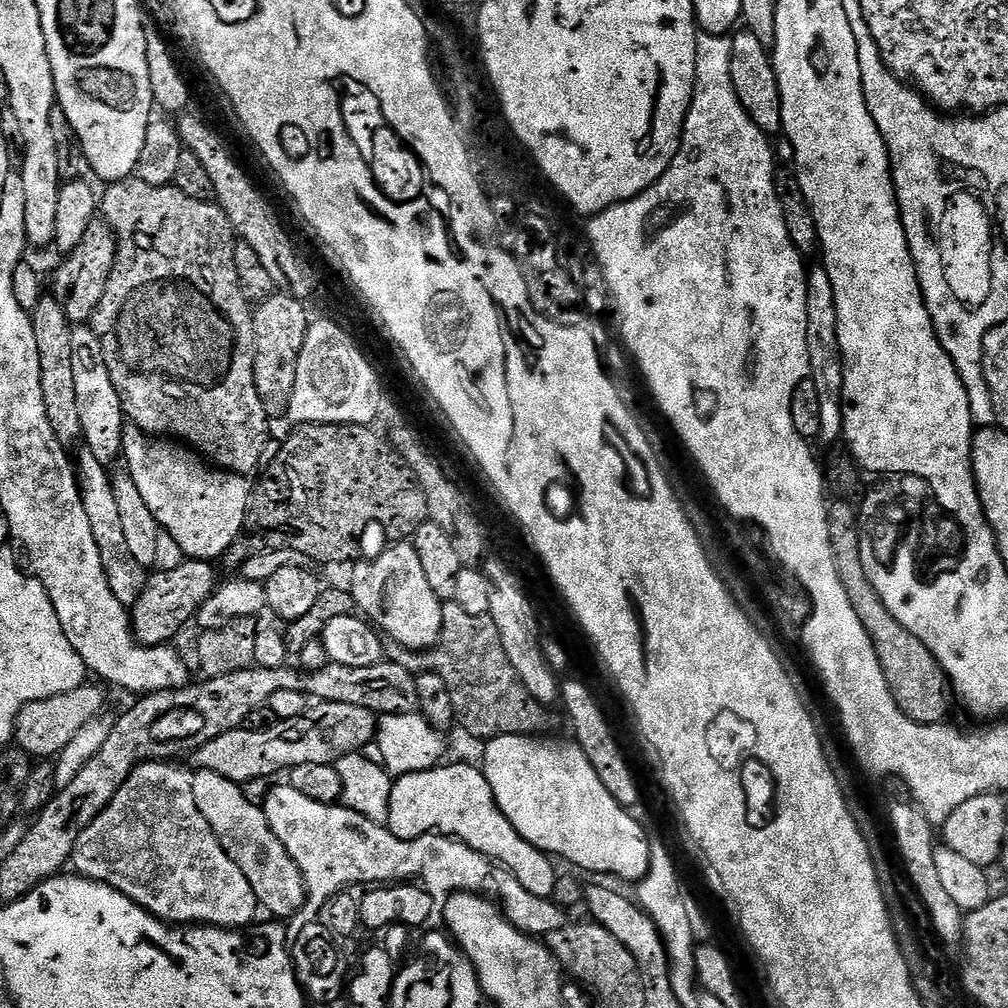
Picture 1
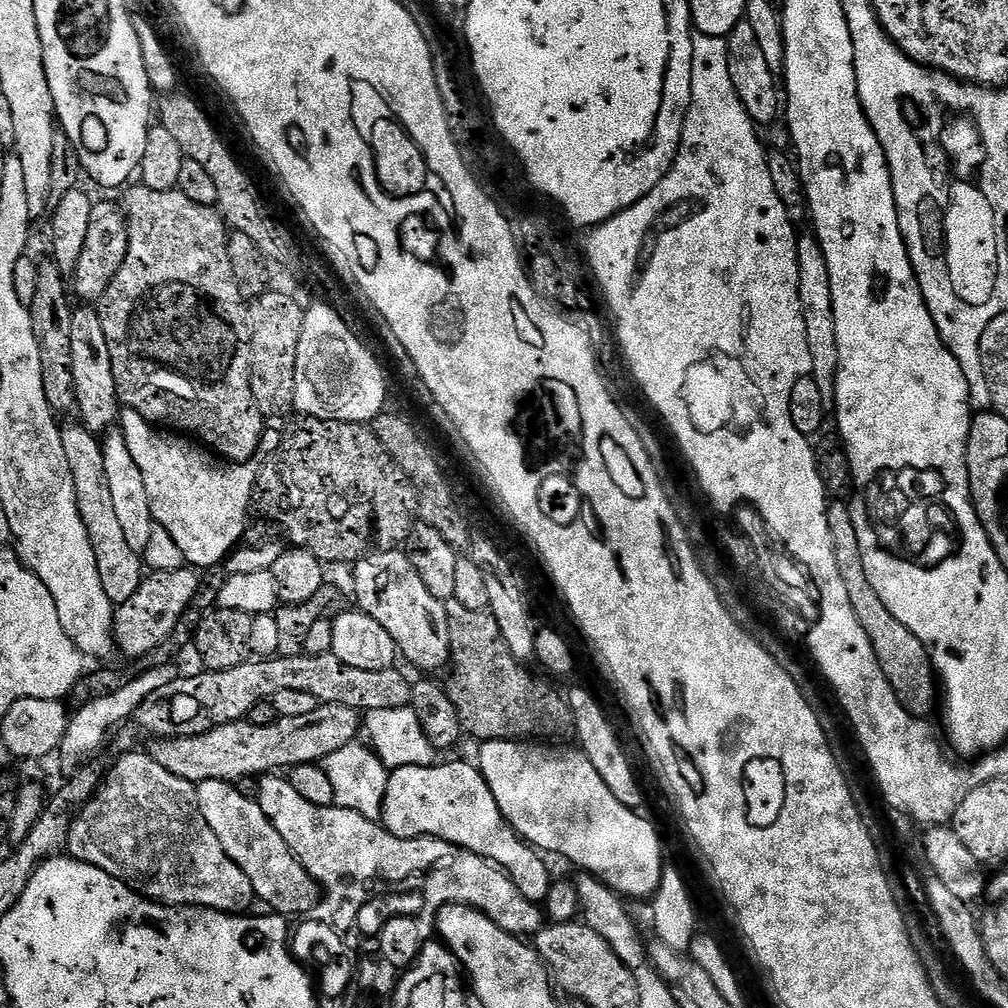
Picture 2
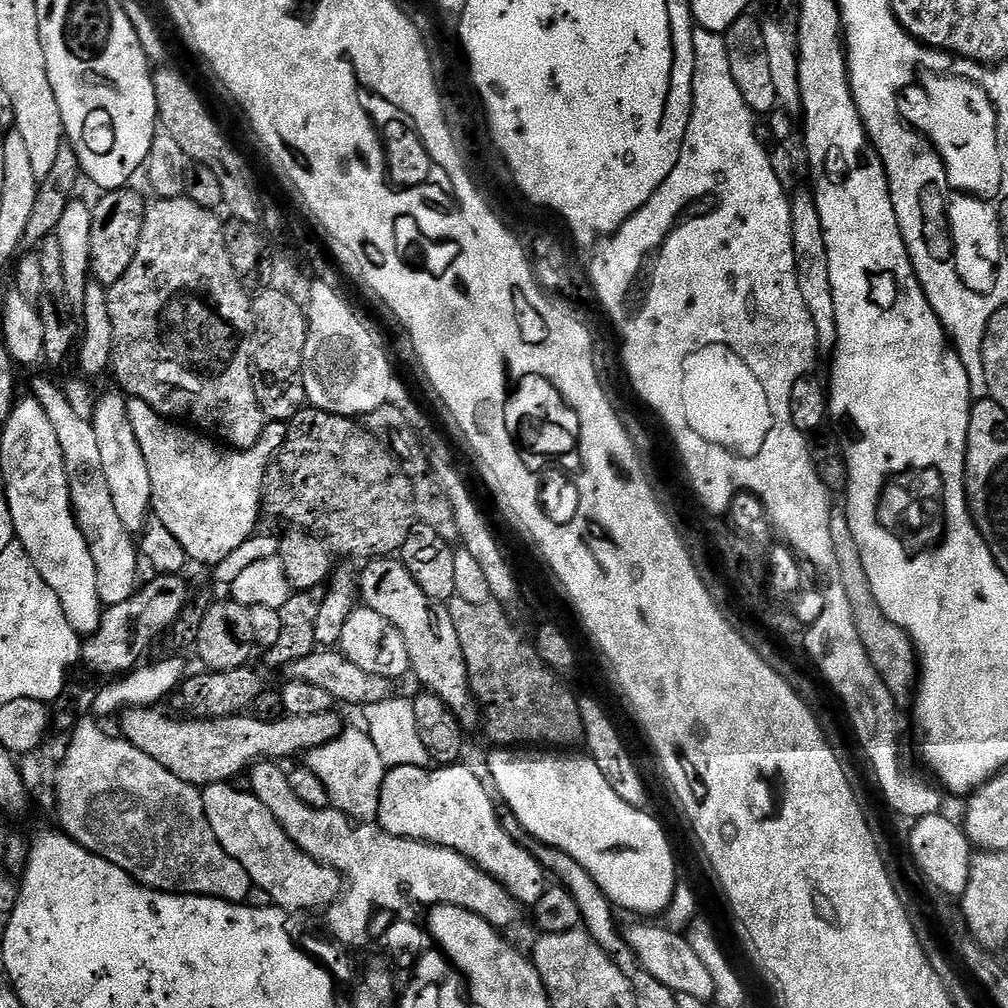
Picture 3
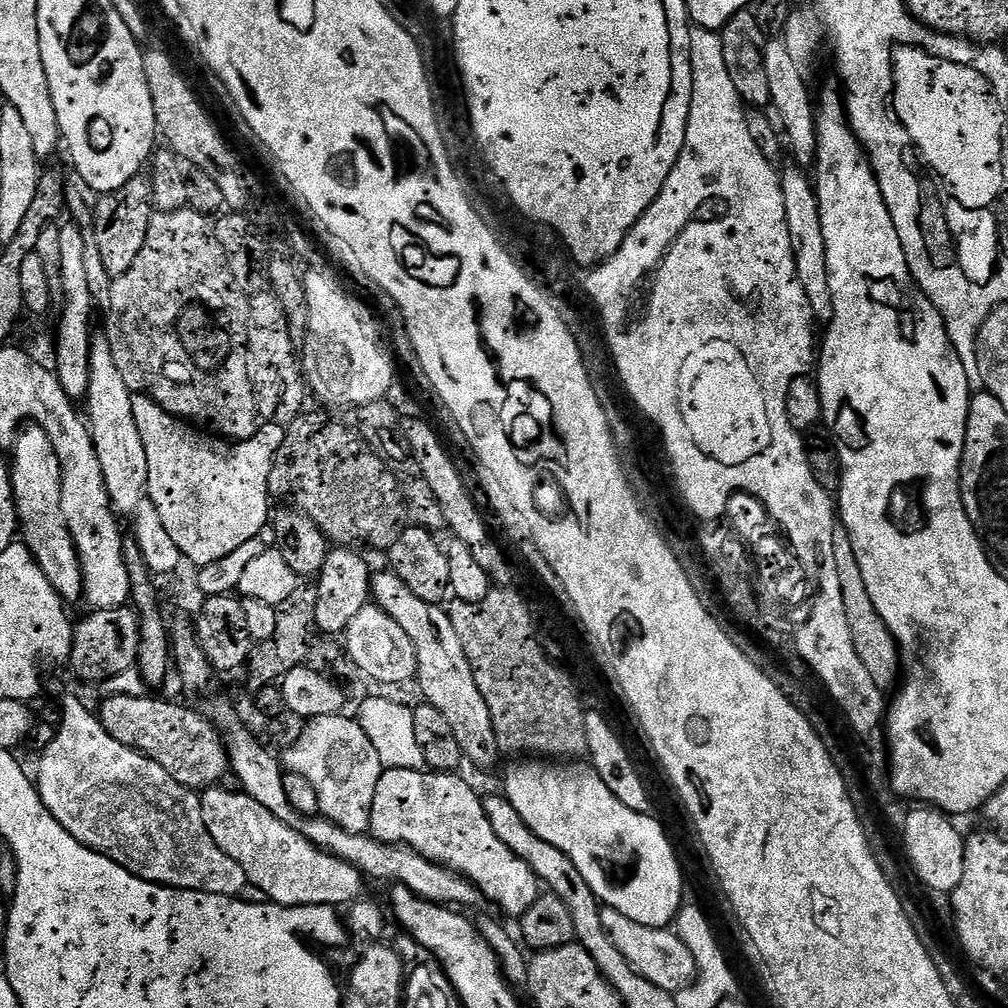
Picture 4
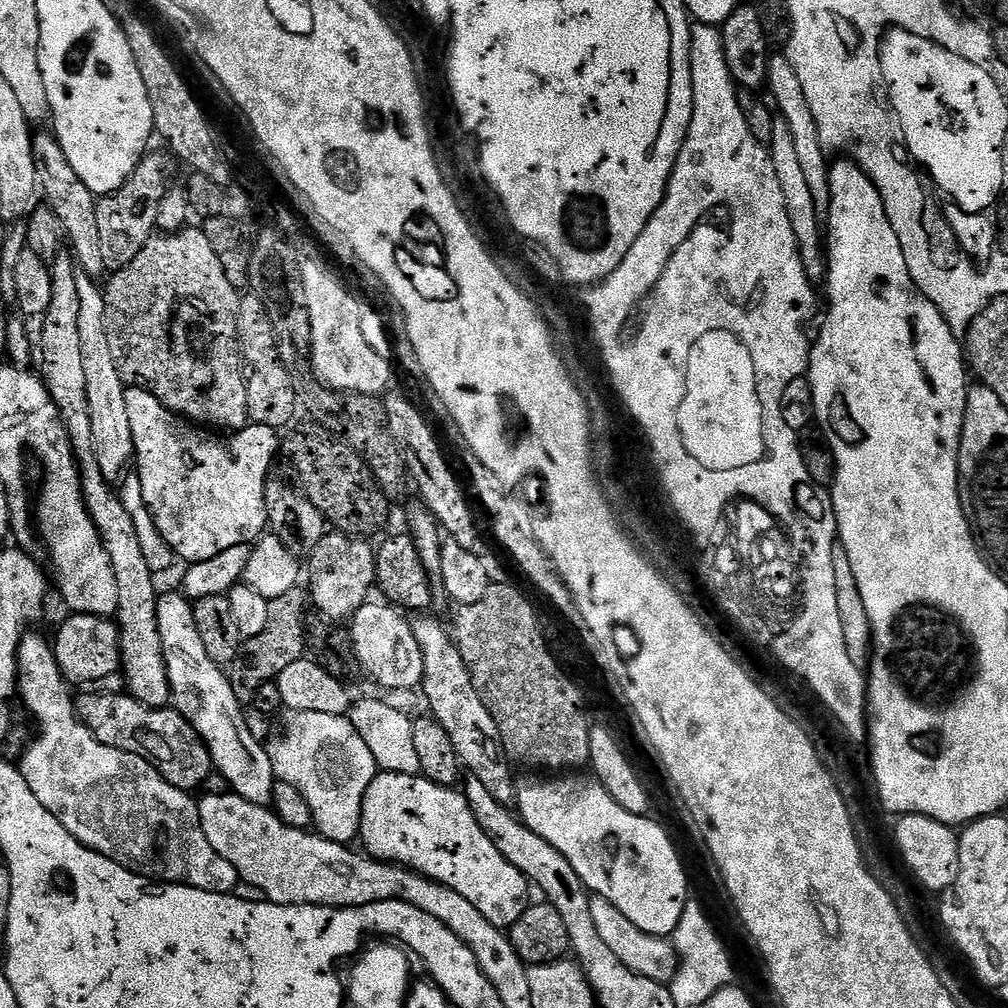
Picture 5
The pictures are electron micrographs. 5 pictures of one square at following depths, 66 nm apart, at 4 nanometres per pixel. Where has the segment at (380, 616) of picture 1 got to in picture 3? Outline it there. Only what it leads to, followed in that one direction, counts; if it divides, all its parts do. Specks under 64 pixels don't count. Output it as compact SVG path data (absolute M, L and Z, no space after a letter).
M396 558L372 559L363 565L364 573L358 576L358 596L362 601L363 607L374 610L374 614L382 614L382 618L390 621L402 634L402 642L406 642L408 651L408 666L411 675L417 676L424 683L423 687L427 691L434 693L446 706L454 713L456 719L460 721L460 727L471 730L472 727L479 725L482 720L481 713L478 711L476 698L472 694L472 688L468 685L468 671L466 670L466 658L462 654L462 642L458 642L458 630L454 630L454 622L450 618L447 607L443 603L432 600L414 582L410 570L400 563Z

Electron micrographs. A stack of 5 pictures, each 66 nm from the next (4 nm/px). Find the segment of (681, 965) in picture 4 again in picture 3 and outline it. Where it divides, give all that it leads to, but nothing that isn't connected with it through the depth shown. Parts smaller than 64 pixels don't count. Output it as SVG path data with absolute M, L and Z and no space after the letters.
M656 922L636 923L640 924L625 927L623 934L630 950L634 950L638 962L651 976L658 978L658 982L662 982L662 986L666 986L677 996L688 996L692 1002L715 1001L714 978L710 978L710 970L706 970L702 958L698 958L698 954L694 954L694 946L690 946L687 935L681 934L679 931L672 931L667 926L659 928Z

